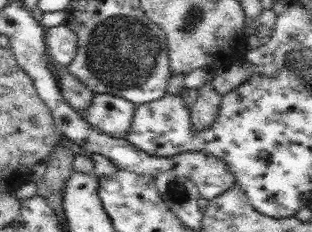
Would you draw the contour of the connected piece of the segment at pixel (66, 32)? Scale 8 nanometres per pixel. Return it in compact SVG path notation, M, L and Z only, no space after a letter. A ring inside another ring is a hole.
M62 24L46 29L44 37L52 65L67 67L77 53L76 33L67 24Z

